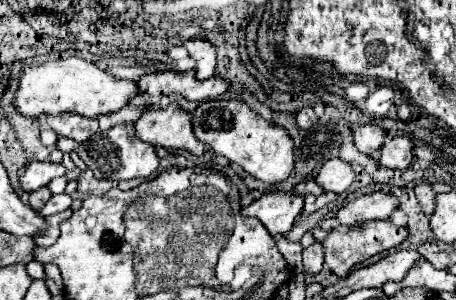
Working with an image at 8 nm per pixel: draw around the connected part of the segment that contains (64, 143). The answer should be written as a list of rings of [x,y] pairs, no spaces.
[[[120,124],[120,126],[112,126],[108,130],[98,130],[92,140],[78,144],[76,140],[70,138],[60,138],[56,148],[60,148],[62,152],[76,152],[86,166],[94,172],[96,178],[100,180],[132,180],[132,178],[148,178],[156,168],[158,168],[158,154],[154,150],[152,144],[142,142],[140,138],[136,138],[134,134],[134,126],[130,124]]]

